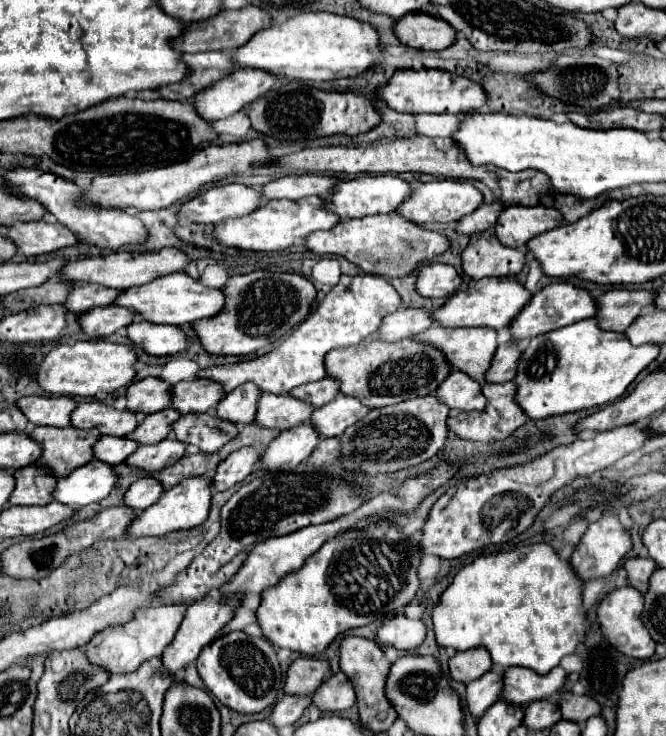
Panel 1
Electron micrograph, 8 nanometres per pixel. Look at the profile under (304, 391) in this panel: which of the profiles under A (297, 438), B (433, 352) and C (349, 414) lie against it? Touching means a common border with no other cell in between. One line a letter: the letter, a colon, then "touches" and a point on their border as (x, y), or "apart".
A: apart
B: touches (337, 380)
C: touches (329, 402)

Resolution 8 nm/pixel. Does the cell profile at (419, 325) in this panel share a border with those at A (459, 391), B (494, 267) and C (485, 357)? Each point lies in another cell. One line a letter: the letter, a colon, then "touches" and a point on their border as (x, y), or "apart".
A: apart
B: apart
C: touches (424, 330)

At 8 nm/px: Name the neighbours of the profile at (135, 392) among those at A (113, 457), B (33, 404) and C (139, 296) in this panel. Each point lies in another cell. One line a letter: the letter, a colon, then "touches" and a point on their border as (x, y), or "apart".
A: apart
B: apart
C: apart

